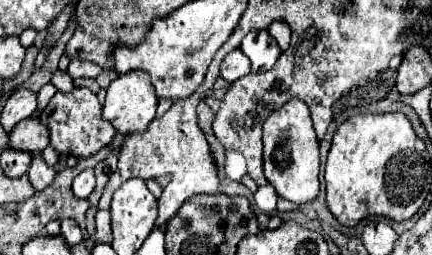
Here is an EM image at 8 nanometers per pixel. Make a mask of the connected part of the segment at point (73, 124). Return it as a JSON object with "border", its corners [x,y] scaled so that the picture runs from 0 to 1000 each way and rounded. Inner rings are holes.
{"border":[[[171,349],[162,365],[130,365],[111,420],[97,435],[97,482],[116,514],[116,569],[139,608],[171,608],[171,616],[208,616],[241,569],[250,569],[269,506],[259,482],[236,467],[236,412],[227,404],[222,373],[208,349]]]}

